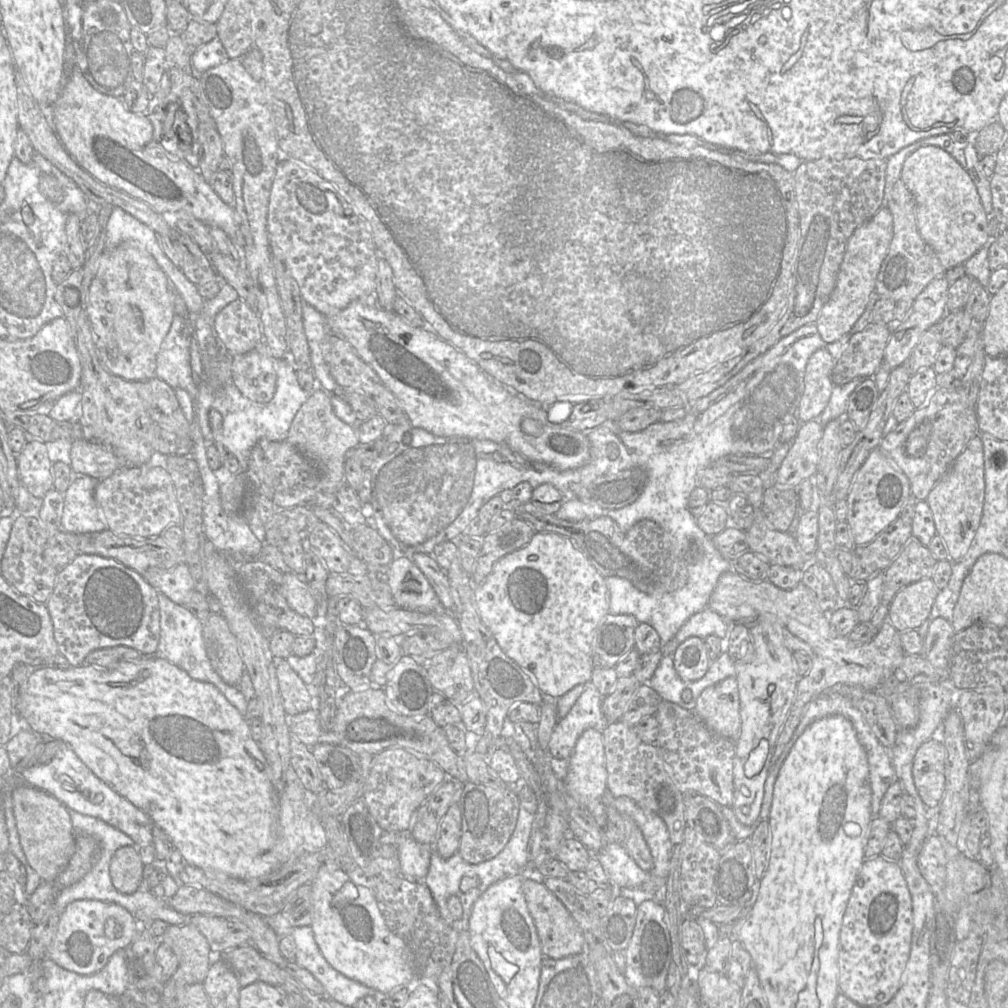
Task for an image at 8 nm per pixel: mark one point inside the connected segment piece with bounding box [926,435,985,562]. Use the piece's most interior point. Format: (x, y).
(956, 501)

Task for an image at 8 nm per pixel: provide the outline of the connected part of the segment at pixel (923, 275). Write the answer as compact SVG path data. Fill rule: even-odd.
M901 179L893 186L887 208L892 215L893 237L877 275L875 290L880 297L894 302L915 299L932 280L945 276L946 269L919 234L915 201Z

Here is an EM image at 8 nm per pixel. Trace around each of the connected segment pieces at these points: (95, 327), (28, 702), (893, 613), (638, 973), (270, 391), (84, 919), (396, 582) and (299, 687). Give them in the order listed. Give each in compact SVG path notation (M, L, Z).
M137 246L105 250L91 282L86 312L103 366L127 381L155 376L157 356L175 317L174 288L155 259Z
M157 654L152 656L147 656L143 661L119 661L119 663L111 670L97 668L90 665L81 665L78 667L71 667L66 670L61 670L56 667L43 667L38 668L33 673L30 674L27 681L27 687L25 687L25 693L21 695L18 699L16 706L16 712L19 714L23 720L26 727L42 735L44 738L51 738L63 741L66 743L76 755L81 759L81 761L105 784L110 788L116 791L118 794L130 801L138 809L146 813L154 822L155 825L159 826L171 839L175 848L181 853L184 858L185 864L195 866L203 869L212 869L218 872L222 872L230 877L239 879L242 881L249 881L259 877L266 876L273 871L277 870L283 864L285 864L291 856L295 853L297 849L306 849L306 850L318 850L328 845L326 832L321 824L321 820L317 815L315 815L310 809L310 793L304 788L301 780L296 776L292 767L287 771L287 783L284 790L281 793L278 793L271 782L271 770L268 766L268 763L264 757L263 752L261 751L259 744L254 741L251 736L250 729L250 720L246 716L241 715L235 706L233 706L226 697L220 692L220 690L212 683L203 682L195 680L189 676L189 674L178 666L170 663L166 659L158 656Z
M932 578L905 586L889 604L889 621L900 633L918 629L929 617L938 592Z
M645 900L637 906L636 924L625 950L624 977L636 989L651 987L661 993L667 989L667 975L672 963L672 943L667 924L667 913L661 903Z
M263 343L254 350L232 358L232 382L241 394L257 403L268 403L276 390L273 357Z
M77 900L62 913L47 957L64 969L81 975L92 975L103 969L115 952L131 945L140 926L125 908L117 904Z
M396 556L384 573L384 579L399 608L420 612L444 610L429 581L411 557Z
M286 659L276 660L276 675L283 707L288 716L306 712L313 707L308 685L302 681Z

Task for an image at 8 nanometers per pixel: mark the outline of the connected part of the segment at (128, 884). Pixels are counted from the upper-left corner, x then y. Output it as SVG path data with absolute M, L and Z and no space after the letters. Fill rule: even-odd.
M125 846L118 849L110 864L113 886L124 895L134 894L143 878L144 864L136 848Z

